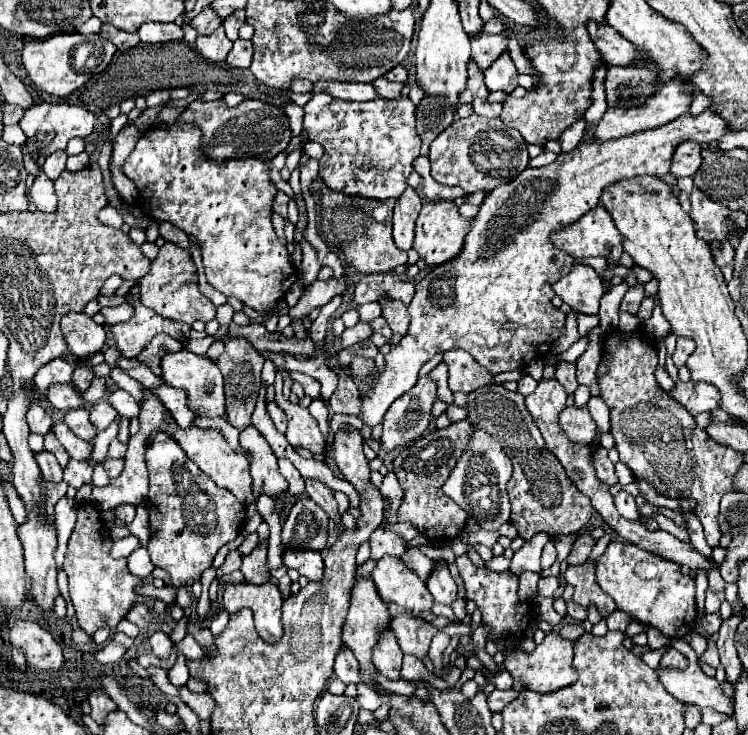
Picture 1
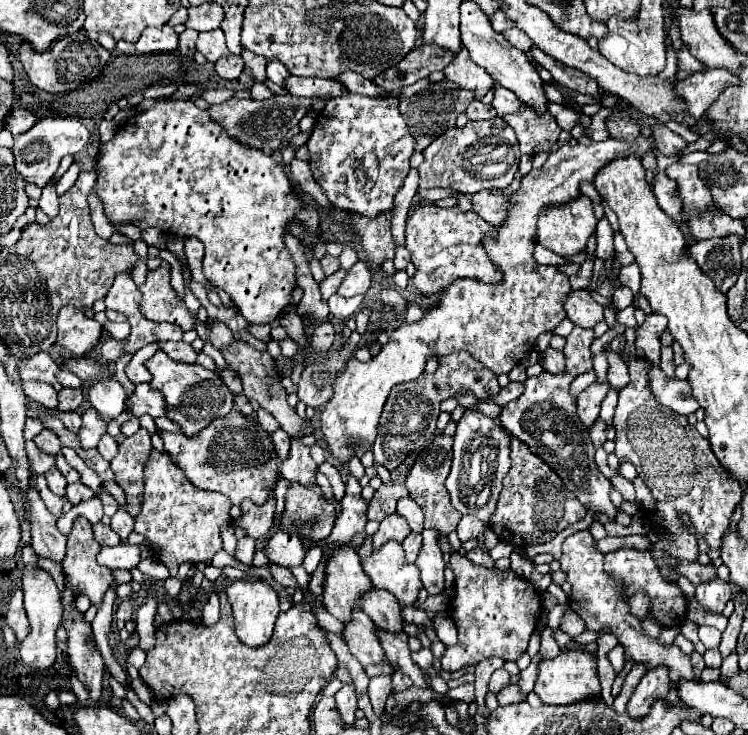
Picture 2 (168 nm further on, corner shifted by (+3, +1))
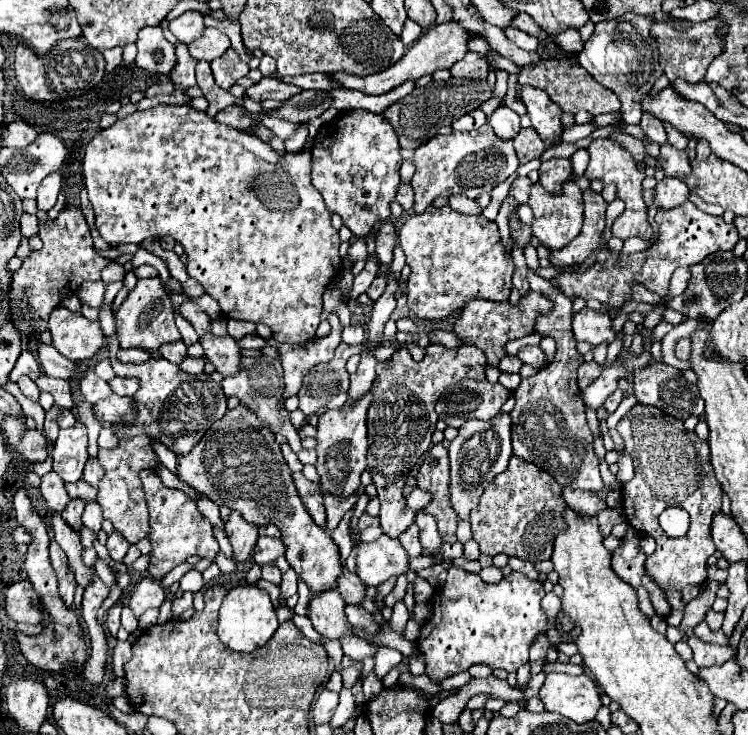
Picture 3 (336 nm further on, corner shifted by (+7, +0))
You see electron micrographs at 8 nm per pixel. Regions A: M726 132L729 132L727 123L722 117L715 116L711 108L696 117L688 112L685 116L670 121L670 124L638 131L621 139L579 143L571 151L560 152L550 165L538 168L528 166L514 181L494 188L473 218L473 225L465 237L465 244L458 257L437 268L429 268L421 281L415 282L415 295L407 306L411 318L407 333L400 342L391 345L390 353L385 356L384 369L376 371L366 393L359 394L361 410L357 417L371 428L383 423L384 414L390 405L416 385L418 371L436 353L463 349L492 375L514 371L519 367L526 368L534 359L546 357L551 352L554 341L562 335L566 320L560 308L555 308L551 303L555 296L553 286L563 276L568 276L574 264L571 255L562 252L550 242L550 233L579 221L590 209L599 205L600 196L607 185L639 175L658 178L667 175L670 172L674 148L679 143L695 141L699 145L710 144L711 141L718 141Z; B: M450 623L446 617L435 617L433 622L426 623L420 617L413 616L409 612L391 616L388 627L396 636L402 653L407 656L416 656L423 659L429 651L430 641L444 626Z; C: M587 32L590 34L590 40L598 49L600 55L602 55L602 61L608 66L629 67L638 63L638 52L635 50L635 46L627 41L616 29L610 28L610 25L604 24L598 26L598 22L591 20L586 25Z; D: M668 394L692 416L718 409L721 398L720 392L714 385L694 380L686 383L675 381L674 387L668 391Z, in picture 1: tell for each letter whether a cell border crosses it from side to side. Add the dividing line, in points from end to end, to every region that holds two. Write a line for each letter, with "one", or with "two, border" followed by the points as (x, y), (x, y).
A: one
B: one
C: one
D: one

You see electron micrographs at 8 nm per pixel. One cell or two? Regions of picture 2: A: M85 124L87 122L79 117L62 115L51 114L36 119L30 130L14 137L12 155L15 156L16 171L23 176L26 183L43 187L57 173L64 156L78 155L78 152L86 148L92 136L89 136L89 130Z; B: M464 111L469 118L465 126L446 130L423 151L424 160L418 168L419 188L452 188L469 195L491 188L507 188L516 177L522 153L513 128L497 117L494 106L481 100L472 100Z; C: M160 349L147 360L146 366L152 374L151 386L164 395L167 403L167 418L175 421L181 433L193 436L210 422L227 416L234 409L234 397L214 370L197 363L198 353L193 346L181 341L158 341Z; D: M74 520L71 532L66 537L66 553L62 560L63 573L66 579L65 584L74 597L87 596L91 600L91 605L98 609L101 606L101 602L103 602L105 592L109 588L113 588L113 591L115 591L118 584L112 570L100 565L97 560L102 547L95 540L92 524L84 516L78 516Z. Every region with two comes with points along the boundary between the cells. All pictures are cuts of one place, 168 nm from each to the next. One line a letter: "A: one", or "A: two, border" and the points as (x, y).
A: one
B: two, border (496, 117), (482, 119), (469, 120)
C: two, border (160, 349), (175, 360), (196, 361)
D: one

